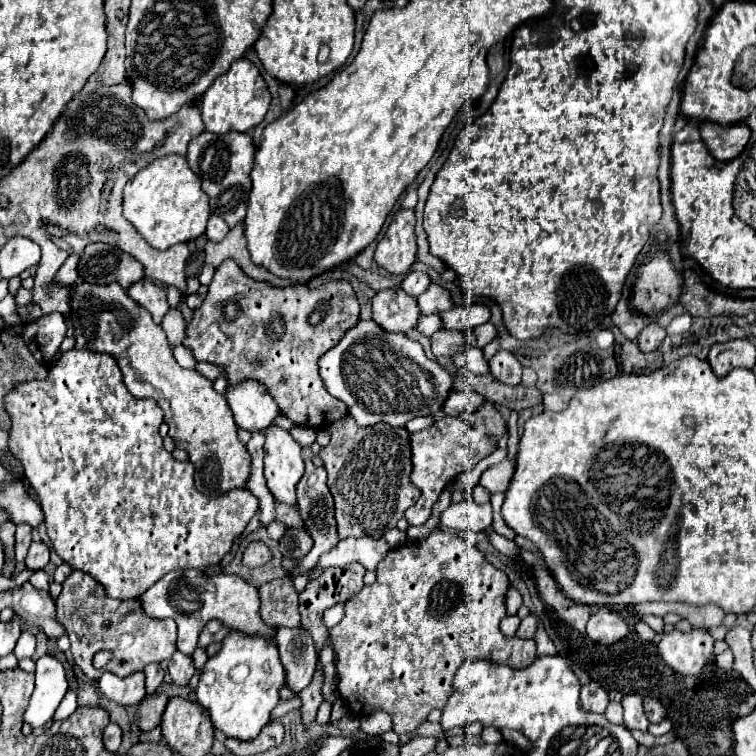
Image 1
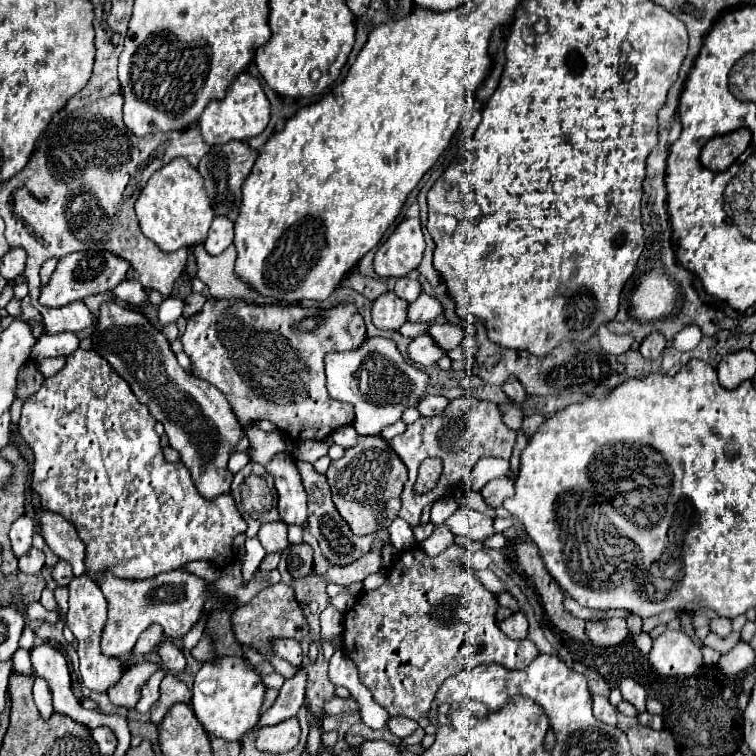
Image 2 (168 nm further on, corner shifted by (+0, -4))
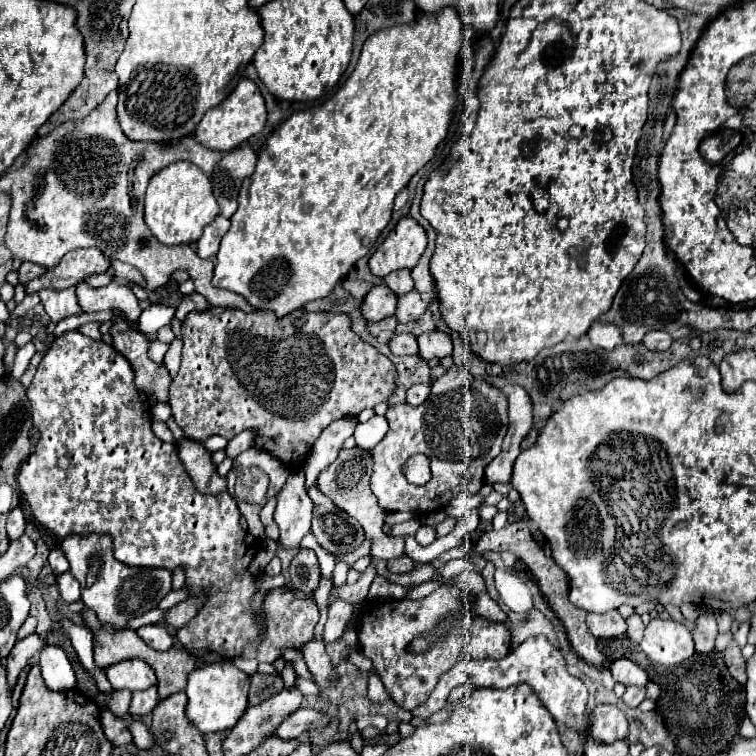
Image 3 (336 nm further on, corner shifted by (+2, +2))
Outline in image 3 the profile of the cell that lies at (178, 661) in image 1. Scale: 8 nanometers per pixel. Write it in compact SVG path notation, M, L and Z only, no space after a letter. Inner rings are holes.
M147 624L139 628L139 638L145 640L155 650L169 650L173 646L173 636L163 624Z

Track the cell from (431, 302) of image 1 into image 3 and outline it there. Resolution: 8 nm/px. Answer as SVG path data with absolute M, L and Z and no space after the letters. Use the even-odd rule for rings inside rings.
M411 290L409 294L405 294L397 300L395 318L397 318L397 322L407 324L407 322L417 320L425 310L427 310L427 300L417 290Z

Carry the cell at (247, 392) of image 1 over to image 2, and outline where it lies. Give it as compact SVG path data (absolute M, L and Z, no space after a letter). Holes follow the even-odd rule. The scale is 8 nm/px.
M247 424L245 434L257 454L251 454L251 458L259 464L267 464L273 454L277 452L289 452L289 444L281 434L267 434L257 424Z

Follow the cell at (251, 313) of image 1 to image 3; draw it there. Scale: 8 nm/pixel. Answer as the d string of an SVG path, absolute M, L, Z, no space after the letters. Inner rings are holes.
M207 308L203 312L191 312L187 314L187 318L183 320L181 326L183 332L183 358L181 358L181 370L177 374L177 378L173 380L171 388L169 388L169 402L173 408L173 418L175 422L183 428L185 436L189 436L195 442L205 442L209 436L219 434L227 440L231 440L235 434L243 432L243 430L253 430L255 432L255 448L263 450L267 454L271 454L273 458L277 458L283 466L287 466L289 470L301 468L307 460L307 454L313 446L313 442L317 440L317 436L321 434L323 428L327 428L333 420L337 418L349 418L349 416L357 416L361 410L365 408L373 408L379 402L387 402L387 398L397 390L397 370L393 366L393 362L389 358L385 358L383 354L379 354L371 344L363 342L349 326L349 318L347 316L337 316L337 314L315 314L315 312L305 312L305 310L295 310L291 314L287 314L285 318L277 320L275 314L271 312L251 312L245 314L241 310L227 310L227 308Z

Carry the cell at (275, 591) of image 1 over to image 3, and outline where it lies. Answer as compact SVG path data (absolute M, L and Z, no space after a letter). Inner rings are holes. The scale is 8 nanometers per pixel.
M283 586L283 588L271 590L271 594L267 596L263 618L265 618L265 634L257 650L257 660L273 664L275 660L281 660L283 650L301 648L303 644L313 640L313 630L319 620L319 612L317 612L317 604L311 598L297 598L295 592Z

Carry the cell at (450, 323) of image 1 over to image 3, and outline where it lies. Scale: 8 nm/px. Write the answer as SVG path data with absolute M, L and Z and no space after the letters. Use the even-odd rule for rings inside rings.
M429 332L429 334L421 334L417 338L419 342L419 356L423 360L431 360L431 358L445 358L451 356L451 338L443 332Z

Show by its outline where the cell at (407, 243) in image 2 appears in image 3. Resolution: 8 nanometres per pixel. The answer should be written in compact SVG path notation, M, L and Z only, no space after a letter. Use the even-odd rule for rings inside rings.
M405 216L397 222L397 226L389 232L383 244L369 258L369 268L373 276L387 276L393 270L415 268L419 258L427 248L425 230L411 218Z

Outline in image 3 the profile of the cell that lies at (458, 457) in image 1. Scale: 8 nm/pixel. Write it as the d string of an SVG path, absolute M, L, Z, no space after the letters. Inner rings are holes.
M451 366L431 384L431 394L421 406L389 406L385 412L389 432L371 450L371 492L379 508L385 512L433 512L447 506L465 482L473 482L477 494L485 482L485 466L501 450L509 426L507 408L507 396L501 390L457 366ZM413 454L425 454L431 460L433 478L423 486L409 484L401 472L401 466Z

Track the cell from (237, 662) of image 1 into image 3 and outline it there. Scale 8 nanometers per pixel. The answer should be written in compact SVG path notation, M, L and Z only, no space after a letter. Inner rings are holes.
M209 662L195 668L189 674L189 682L185 686L187 694L187 708L185 714L189 722L197 726L199 732L223 732L227 726L235 726L239 714L247 708L247 690L249 690L249 676L241 672L231 662Z

